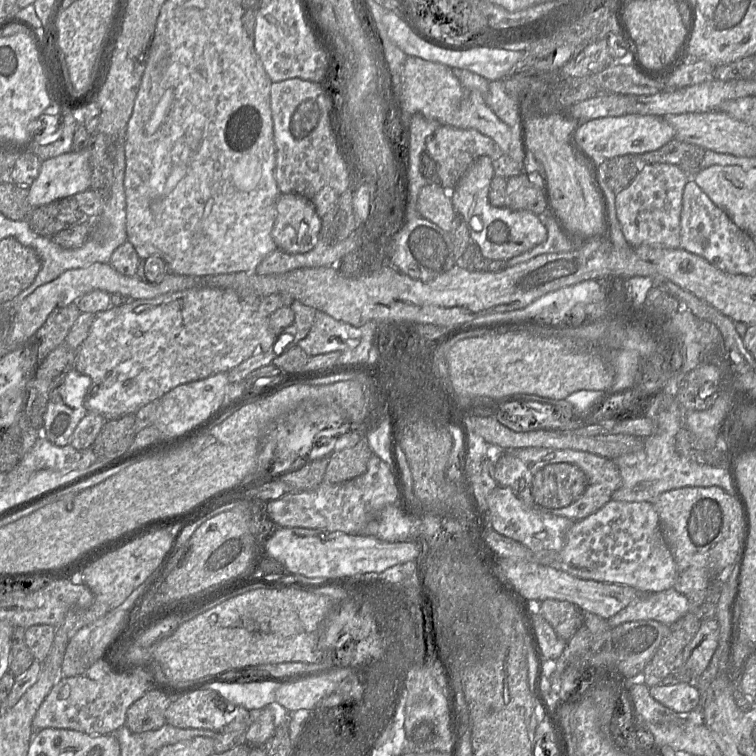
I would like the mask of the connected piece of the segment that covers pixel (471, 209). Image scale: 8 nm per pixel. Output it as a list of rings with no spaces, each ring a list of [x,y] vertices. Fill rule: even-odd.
[[[481,156],[468,168],[457,187],[449,192],[456,214],[465,221],[472,242],[479,247],[482,255],[489,260],[509,260],[544,242],[547,229],[536,214],[491,205],[488,194],[493,177],[492,158]]]

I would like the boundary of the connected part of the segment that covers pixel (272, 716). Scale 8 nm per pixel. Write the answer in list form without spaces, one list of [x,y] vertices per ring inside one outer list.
[[[274,701],[263,709],[249,710],[250,725],[245,734],[245,744],[262,747],[288,720],[288,711]]]

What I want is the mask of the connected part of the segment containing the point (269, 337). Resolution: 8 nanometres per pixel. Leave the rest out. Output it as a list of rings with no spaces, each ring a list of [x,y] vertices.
[[[196,287],[164,294],[154,299],[129,301],[124,305],[112,306],[106,311],[96,313],[87,338],[76,350],[74,362],[74,369],[91,378],[91,385],[85,396],[85,407],[88,413],[101,414],[106,420],[117,419],[128,414],[135,414],[141,407],[154,400],[160,399],[167,392],[181,384],[201,380],[217,373],[228,373],[255,354],[261,354],[272,349],[277,335],[270,329],[269,316],[265,316],[259,312],[259,298],[262,297],[256,294],[237,294],[236,291],[231,289]]]

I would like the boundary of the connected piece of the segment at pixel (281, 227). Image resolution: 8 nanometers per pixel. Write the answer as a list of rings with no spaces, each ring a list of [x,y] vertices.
[[[281,193],[276,209],[272,238],[277,248],[292,254],[311,251],[319,240],[322,226],[314,204],[302,195]]]

